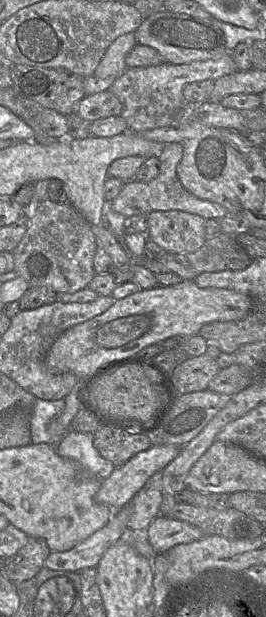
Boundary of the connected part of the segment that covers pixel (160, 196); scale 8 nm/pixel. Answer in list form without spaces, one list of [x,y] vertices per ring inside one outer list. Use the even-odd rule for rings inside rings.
[[[164,143],[165,146],[159,154],[160,162],[159,174],[153,180],[142,183],[135,179],[125,182],[122,190],[111,202],[111,208],[125,218],[140,215],[147,216],[154,211],[178,210],[190,214],[196,214],[203,219],[221,219],[227,213],[226,209],[216,203],[202,200],[189,193],[182,186],[177,176],[177,166],[183,157],[183,147],[180,143]]]

